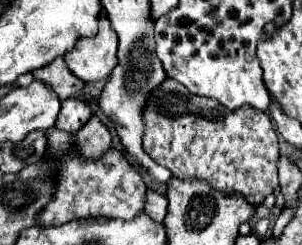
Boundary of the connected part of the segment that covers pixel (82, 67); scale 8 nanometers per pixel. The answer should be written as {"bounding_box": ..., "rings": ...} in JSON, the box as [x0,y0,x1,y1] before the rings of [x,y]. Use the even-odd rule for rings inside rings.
{"bounding_box":[65,16,117,82],"rings":[[[105,16],[99,22],[99,32],[93,38],[79,38],[75,48],[65,54],[65,62],[85,82],[109,78],[117,66],[117,34]]]}

